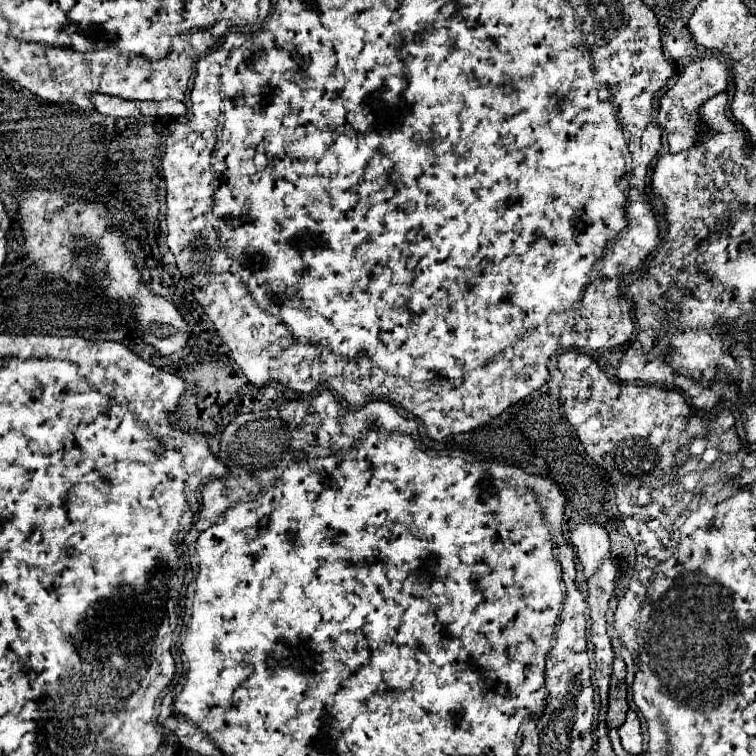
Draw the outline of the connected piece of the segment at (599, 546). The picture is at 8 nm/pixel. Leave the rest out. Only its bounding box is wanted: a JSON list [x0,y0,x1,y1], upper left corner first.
[568,521,610,577]

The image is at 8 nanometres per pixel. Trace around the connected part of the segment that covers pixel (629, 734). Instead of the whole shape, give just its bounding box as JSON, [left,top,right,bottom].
[618,711,642,753]

